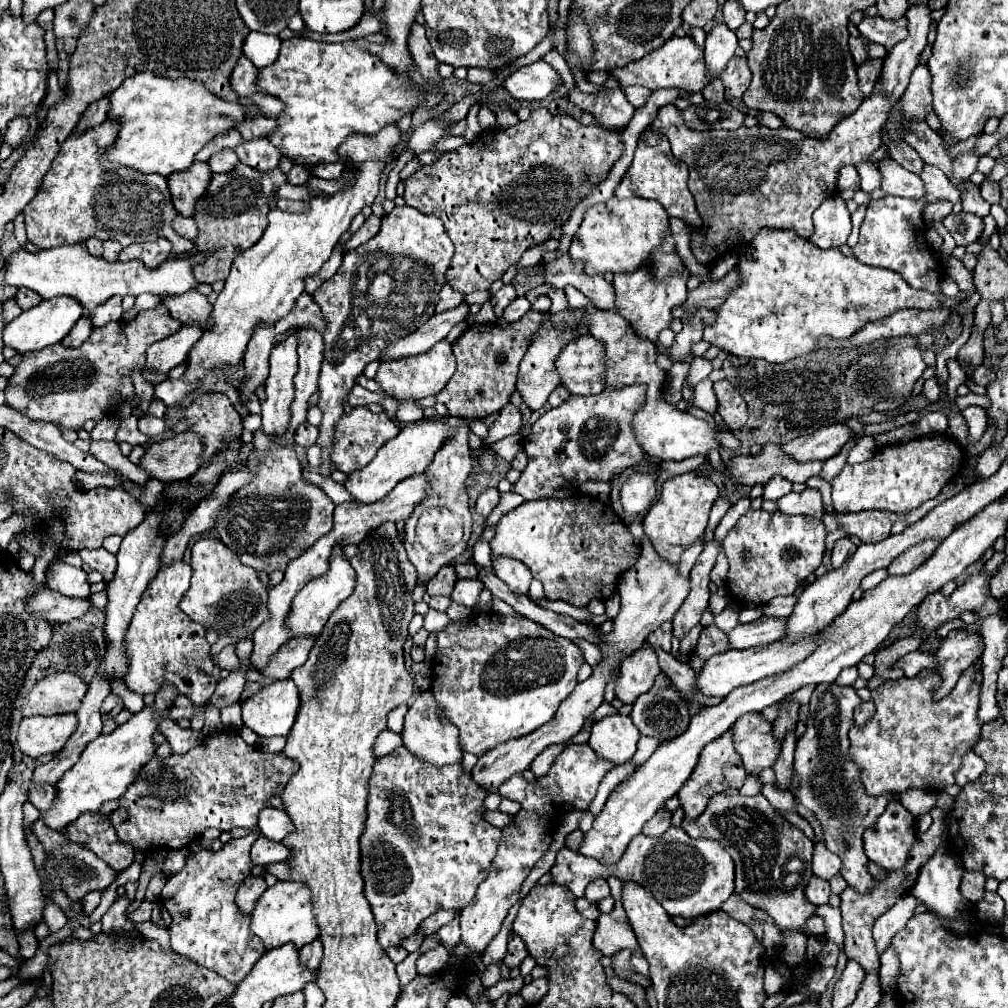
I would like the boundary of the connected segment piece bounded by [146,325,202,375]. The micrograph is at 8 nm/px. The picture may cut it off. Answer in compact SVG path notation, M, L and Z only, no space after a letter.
M182 325L178 333L164 341L156 341L146 351L146 371L166 375L172 367L186 361L192 345L202 337L198 325Z

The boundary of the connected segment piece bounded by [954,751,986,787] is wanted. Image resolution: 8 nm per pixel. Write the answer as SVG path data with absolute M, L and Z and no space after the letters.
M968 751L968 753L962 757L960 769L954 773L956 783L958 783L960 787L964 787L966 783L978 779L978 777L984 773L984 767L986 767L986 763L984 763L974 751Z

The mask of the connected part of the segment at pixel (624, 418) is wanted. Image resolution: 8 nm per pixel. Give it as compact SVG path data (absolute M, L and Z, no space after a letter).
M632 385L620 391L602 391L592 397L570 397L560 407L540 415L524 437L522 445L528 455L528 467L514 483L514 491L528 501L546 499L556 489L580 487L584 481L608 481L616 469L626 469L646 459L630 427L642 403L644 389Z

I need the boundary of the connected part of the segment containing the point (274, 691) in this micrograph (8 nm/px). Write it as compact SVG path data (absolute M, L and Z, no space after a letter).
M292 679L264 685L242 705L242 721L260 737L286 737L300 709L300 691Z

